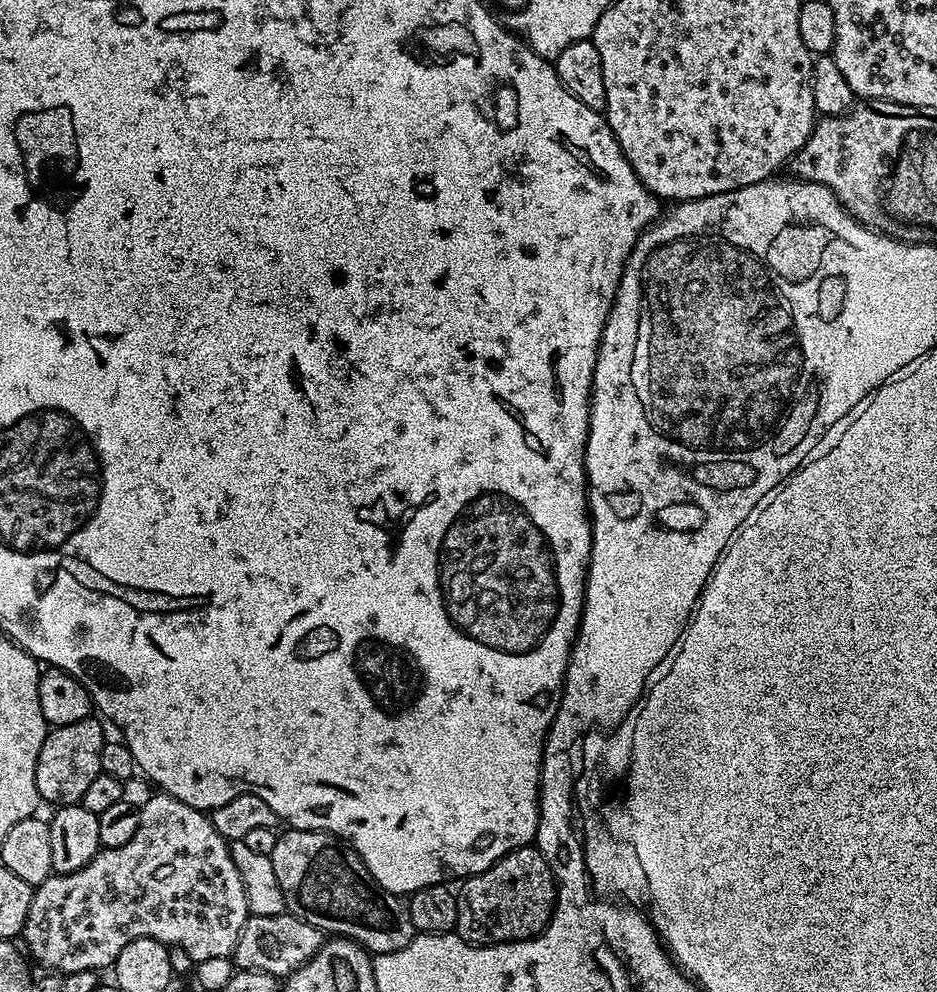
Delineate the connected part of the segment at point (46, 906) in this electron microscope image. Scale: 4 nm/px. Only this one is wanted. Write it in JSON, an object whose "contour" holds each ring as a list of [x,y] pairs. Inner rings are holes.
{"contour":[[[167,794],[155,795],[150,797],[145,804],[139,805],[138,830],[134,834],[134,838],[130,838],[130,842],[126,842],[126,846],[103,849],[94,859],[86,862],[86,866],[82,866],[82,870],[74,870],[70,874],[62,874],[61,876],[54,874],[46,882],[35,885],[30,902],[30,914],[24,923],[22,941],[24,940],[25,945],[23,944],[23,947],[26,949],[27,955],[33,961],[36,959],[41,964],[41,969],[61,974],[77,972],[78,970],[100,972],[105,970],[104,968],[111,969],[115,965],[118,954],[122,954],[122,950],[127,944],[138,938],[150,938],[166,945],[182,946],[182,949],[186,950],[192,959],[193,965],[196,966],[206,963],[207,960],[220,960],[223,956],[225,958],[231,957],[242,926],[247,922],[250,913],[246,890],[243,888],[242,875],[239,874],[238,868],[234,864],[234,858],[231,857],[229,841],[224,840],[222,834],[218,834],[218,830],[214,830],[211,819],[201,809],[192,808],[186,802]]]}

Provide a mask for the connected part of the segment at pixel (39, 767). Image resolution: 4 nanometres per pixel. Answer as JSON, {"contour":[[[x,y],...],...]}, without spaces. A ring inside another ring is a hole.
{"contour":[[[89,718],[82,722],[70,722],[61,728],[53,727],[49,731],[42,742],[36,763],[36,785],[41,801],[48,803],[49,800],[52,806],[79,804],[83,801],[90,782],[101,775],[100,759],[106,739],[103,726],[99,719]]]}

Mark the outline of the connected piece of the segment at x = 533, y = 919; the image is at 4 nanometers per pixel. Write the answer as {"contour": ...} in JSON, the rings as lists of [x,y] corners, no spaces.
{"contour":[[[516,848],[510,854],[498,858],[490,870],[482,870],[482,874],[467,877],[455,889],[455,935],[473,946],[511,944],[514,940],[530,940],[539,936],[556,909],[557,887],[554,874],[539,848]]]}

